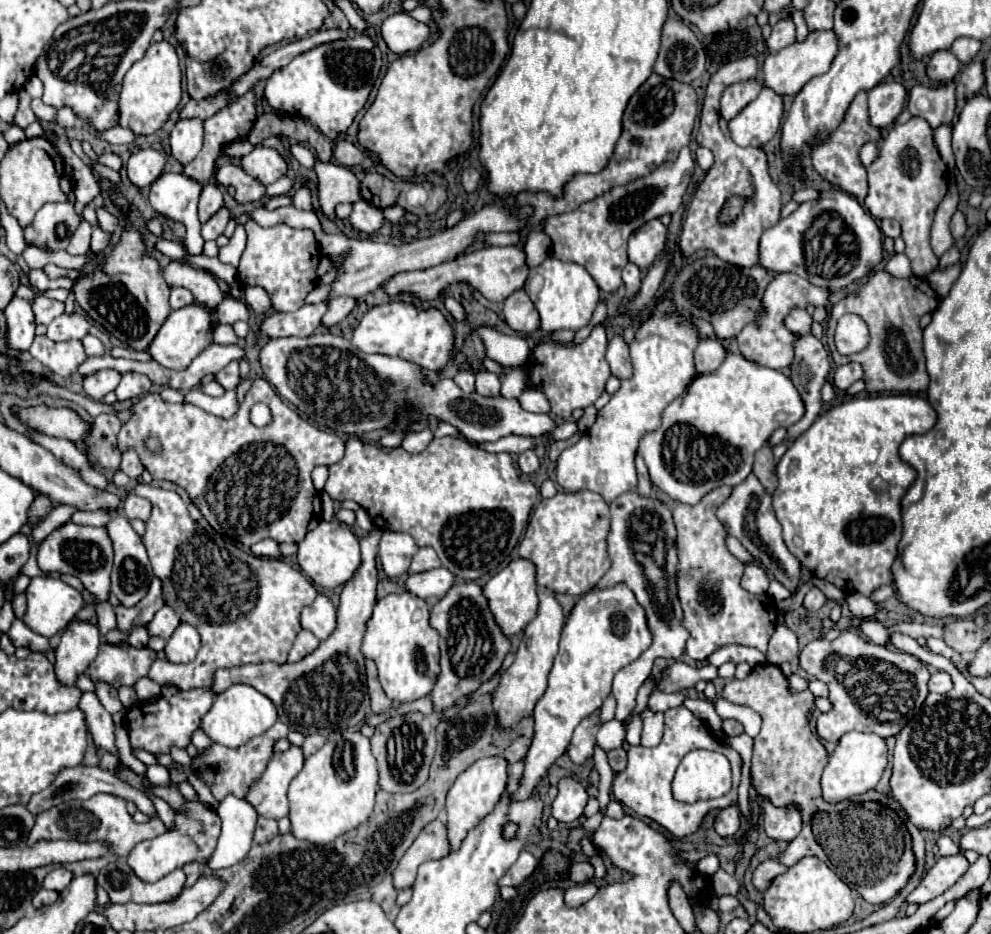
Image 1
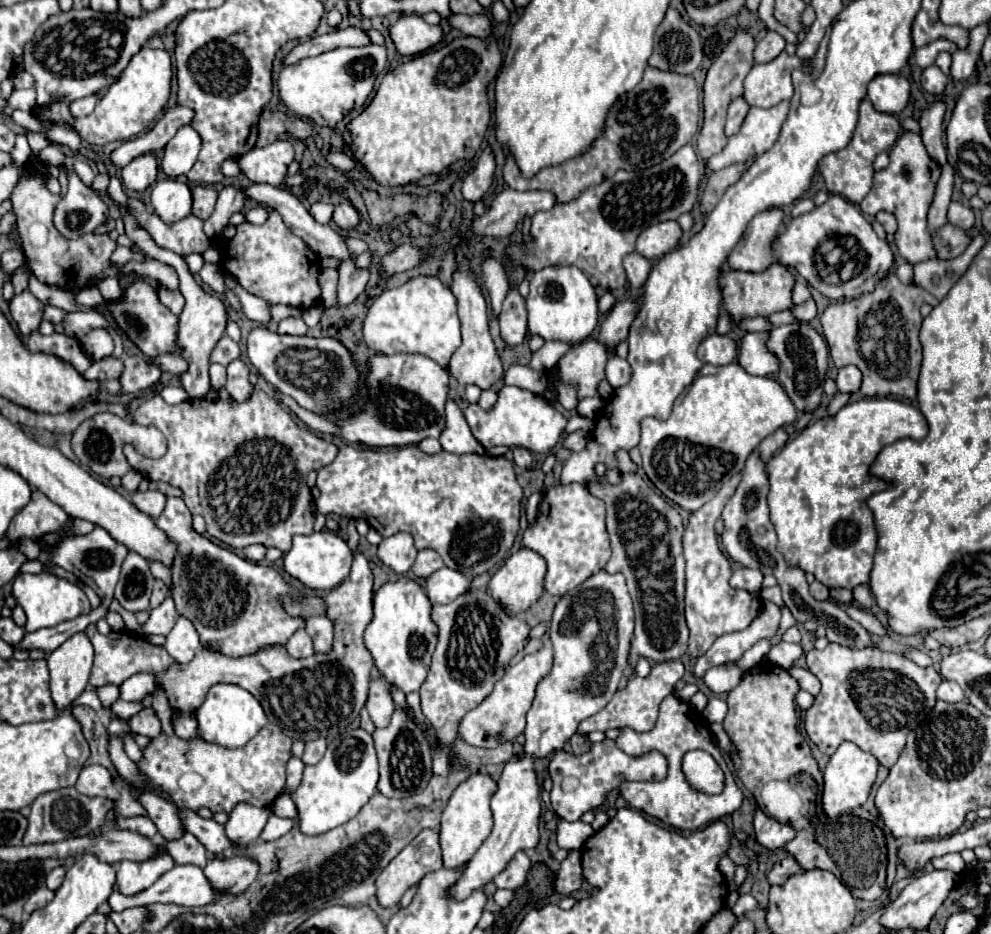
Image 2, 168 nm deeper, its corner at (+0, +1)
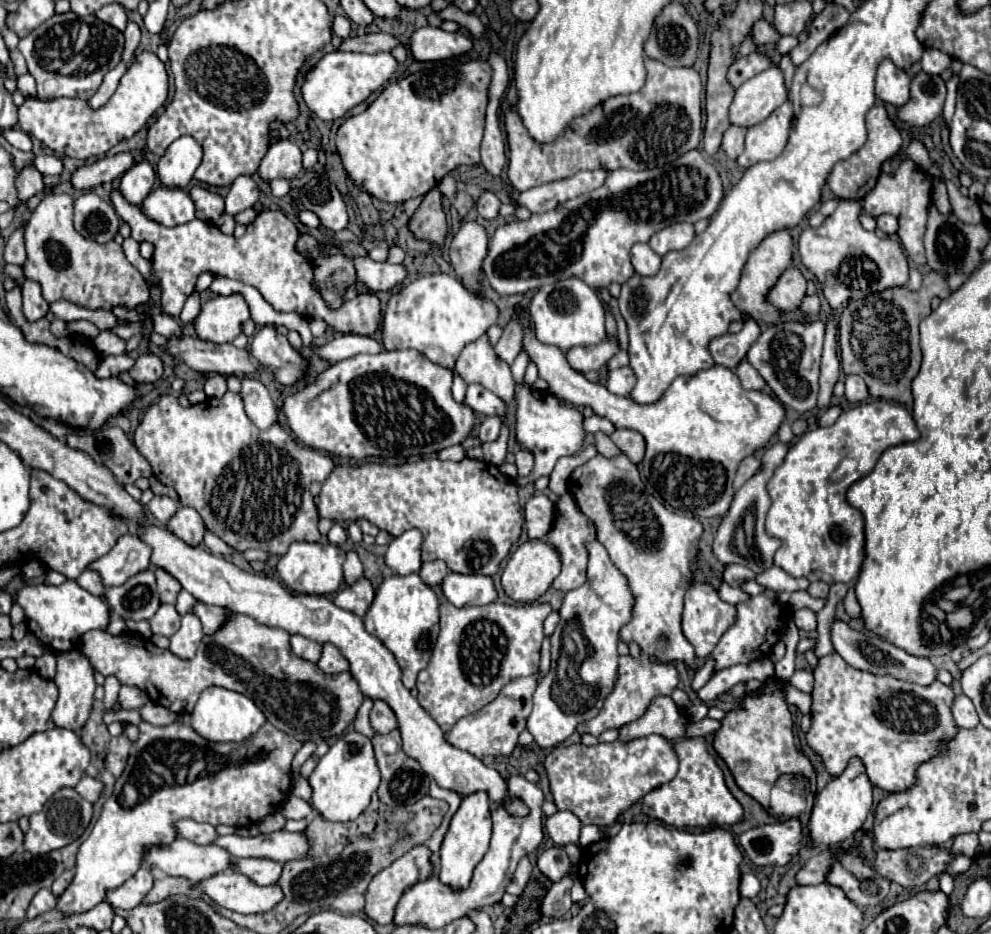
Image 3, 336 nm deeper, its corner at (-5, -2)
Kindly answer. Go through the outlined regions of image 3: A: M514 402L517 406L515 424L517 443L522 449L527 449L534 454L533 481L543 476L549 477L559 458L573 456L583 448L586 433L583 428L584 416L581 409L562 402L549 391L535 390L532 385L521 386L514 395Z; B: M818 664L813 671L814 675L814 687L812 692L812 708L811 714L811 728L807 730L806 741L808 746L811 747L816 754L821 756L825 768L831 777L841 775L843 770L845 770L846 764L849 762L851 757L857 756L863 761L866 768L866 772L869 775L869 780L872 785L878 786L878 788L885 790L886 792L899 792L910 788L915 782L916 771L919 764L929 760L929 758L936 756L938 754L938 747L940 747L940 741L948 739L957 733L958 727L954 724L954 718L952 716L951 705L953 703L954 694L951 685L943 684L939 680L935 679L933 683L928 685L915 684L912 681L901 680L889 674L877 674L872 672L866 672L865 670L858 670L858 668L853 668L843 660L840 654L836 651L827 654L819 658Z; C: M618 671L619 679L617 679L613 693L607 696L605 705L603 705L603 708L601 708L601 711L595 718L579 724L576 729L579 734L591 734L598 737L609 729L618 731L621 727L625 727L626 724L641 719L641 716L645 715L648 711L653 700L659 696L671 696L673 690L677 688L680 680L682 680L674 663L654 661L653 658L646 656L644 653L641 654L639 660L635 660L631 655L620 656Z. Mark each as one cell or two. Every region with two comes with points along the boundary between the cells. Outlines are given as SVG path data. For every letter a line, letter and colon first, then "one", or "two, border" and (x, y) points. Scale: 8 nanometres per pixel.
A: one
B: one
C: one

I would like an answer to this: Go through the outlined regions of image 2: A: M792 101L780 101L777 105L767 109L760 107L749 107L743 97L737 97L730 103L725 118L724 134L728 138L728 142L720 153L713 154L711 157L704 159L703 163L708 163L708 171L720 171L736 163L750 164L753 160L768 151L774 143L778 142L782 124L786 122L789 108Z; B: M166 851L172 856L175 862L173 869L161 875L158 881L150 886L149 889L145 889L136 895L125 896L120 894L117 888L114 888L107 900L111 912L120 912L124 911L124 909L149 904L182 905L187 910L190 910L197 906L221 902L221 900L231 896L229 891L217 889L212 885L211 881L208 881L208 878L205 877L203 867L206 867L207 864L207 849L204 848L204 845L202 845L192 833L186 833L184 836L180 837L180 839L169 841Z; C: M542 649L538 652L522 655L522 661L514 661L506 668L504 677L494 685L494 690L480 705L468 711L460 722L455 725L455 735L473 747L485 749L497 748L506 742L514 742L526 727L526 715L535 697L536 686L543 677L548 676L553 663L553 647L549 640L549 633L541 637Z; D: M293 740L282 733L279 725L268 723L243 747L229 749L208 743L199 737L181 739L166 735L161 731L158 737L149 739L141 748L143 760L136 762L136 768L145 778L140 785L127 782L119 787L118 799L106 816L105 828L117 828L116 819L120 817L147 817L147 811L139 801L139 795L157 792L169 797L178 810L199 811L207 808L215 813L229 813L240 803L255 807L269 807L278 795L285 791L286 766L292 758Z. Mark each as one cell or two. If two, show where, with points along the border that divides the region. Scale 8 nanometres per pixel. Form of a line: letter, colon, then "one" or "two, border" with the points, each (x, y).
A: two, border (751, 108), (743, 118), (738, 131), (728, 138)
B: two, border (175, 864), (190, 863), (202, 868)
C: one
D: one

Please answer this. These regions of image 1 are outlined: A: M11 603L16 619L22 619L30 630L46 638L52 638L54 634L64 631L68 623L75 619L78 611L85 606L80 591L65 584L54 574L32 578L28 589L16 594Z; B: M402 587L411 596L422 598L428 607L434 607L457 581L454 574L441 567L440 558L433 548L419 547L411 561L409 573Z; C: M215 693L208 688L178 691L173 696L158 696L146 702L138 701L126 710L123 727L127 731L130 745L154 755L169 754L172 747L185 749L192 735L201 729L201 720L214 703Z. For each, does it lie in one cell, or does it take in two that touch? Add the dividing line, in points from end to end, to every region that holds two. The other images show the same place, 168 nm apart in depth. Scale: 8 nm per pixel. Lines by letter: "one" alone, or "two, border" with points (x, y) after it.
A: two, border (25, 592), (26, 609), (22, 618)
B: two, border (440, 567), (424, 571), (409, 573)
C: one

